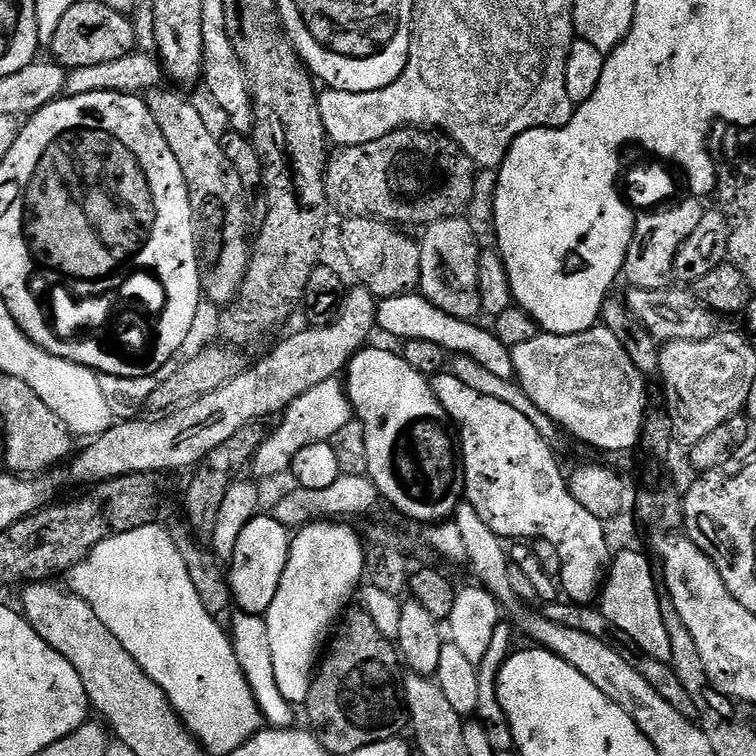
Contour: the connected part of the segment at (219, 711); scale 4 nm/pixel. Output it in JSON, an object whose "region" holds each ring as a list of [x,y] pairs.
{"region":[[[159,523],[147,524],[138,530],[130,530],[126,534],[118,534],[113,536],[112,539],[94,546],[94,550],[87,558],[82,562],[78,562],[78,566],[74,566],[66,573],[67,587],[93,608],[98,614],[98,618],[102,618],[102,622],[106,622],[110,634],[114,634],[114,638],[118,638],[118,642],[122,642],[122,646],[126,646],[128,653],[142,666],[144,672],[154,678],[154,682],[158,682],[162,686],[164,692],[170,698],[174,710],[180,715],[180,719],[184,721],[184,725],[189,728],[192,735],[207,745],[213,753],[224,752],[224,754],[228,754],[238,750],[238,746],[245,744],[255,732],[260,731],[265,721],[274,728],[289,727],[293,723],[292,712],[294,712],[294,708],[286,698],[282,698],[282,690],[278,690],[278,678],[274,672],[274,658],[270,648],[267,619],[260,614],[240,614],[232,620],[230,630],[232,630],[232,644],[236,647],[235,652],[232,649],[231,642],[228,641],[227,634],[224,633],[226,632],[225,625],[220,624],[219,621],[212,618],[207,612],[202,598],[199,597],[198,590],[195,589],[193,579],[190,578],[190,570],[187,569],[183,555],[179,553],[178,546],[175,545],[174,538],[171,536],[169,529],[164,526],[163,528],[160,527]]]}

